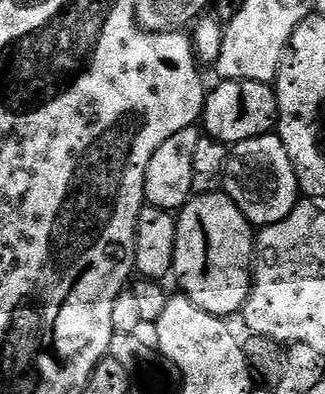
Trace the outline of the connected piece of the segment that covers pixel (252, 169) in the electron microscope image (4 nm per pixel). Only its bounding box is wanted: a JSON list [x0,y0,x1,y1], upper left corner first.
[222,135,300,227]

